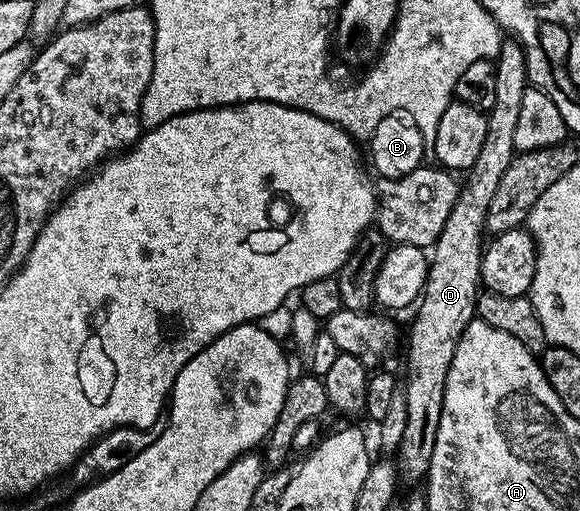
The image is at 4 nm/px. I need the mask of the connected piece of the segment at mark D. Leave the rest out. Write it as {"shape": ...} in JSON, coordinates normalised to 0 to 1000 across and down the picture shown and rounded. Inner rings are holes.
{"shape":[[[874,76],[862,86],[860,108],[852,114],[855,131],[855,184],[852,188],[850,209],[838,219],[840,247],[836,249],[836,280],[829,280],[829,297],[822,303],[822,319],[816,319],[812,331],[803,333],[802,344],[797,348],[791,368],[788,397],[781,401],[781,413],[774,417],[774,429],[767,429],[767,444],[760,444],[760,460],[750,470],[750,477],[740,495],[740,517],[736,521],[736,550],[729,556],[729,577],[721,591],[719,603],[714,607],[716,622],[709,628],[709,654],[702,659],[702,748],[693,748],[691,767],[698,773],[698,851],[691,851],[691,867],[684,881],[684,892],[679,896],[681,916],[688,920],[688,939],[695,949],[716,949],[731,939],[740,922],[740,906],[747,906],[747,867],[753,867],[753,828],[760,828],[760,796],[767,781],[767,742],[774,734],[774,718],[781,710],[781,687],[788,687],[788,671],[795,663],[795,656],[802,648],[802,640],[809,640],[812,628],[821,626],[819,618],[819,589],[826,583],[829,571],[829,552],[826,548],[826,532],[829,530],[829,507],[833,505],[833,489],[836,485],[836,450],[840,446],[840,407],[843,395],[850,389],[850,382],[857,376],[857,358],[864,358],[864,342],[871,342],[872,331],[878,329],[878,319],[890,303],[888,282],[884,280],[884,262],[891,249],[891,231],[898,219],[898,200],[905,188],[905,178],[912,170],[909,155],[909,133],[905,131],[905,100],[886,76]]]}

